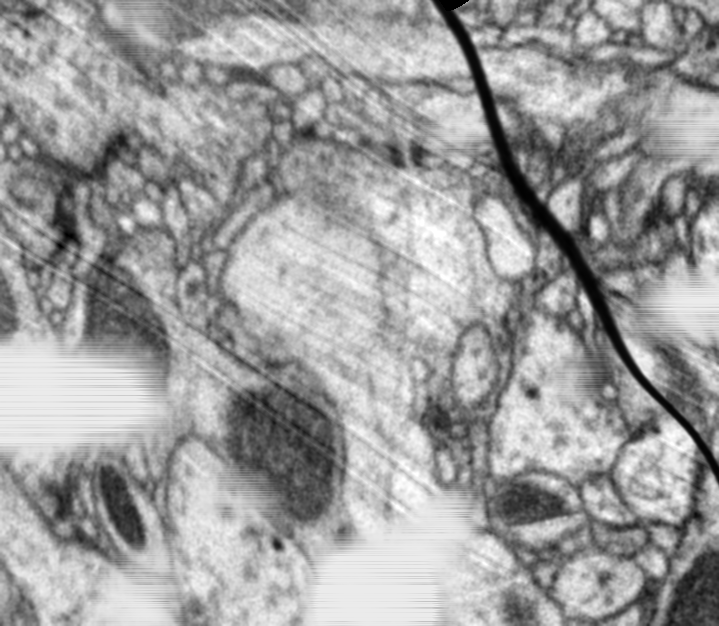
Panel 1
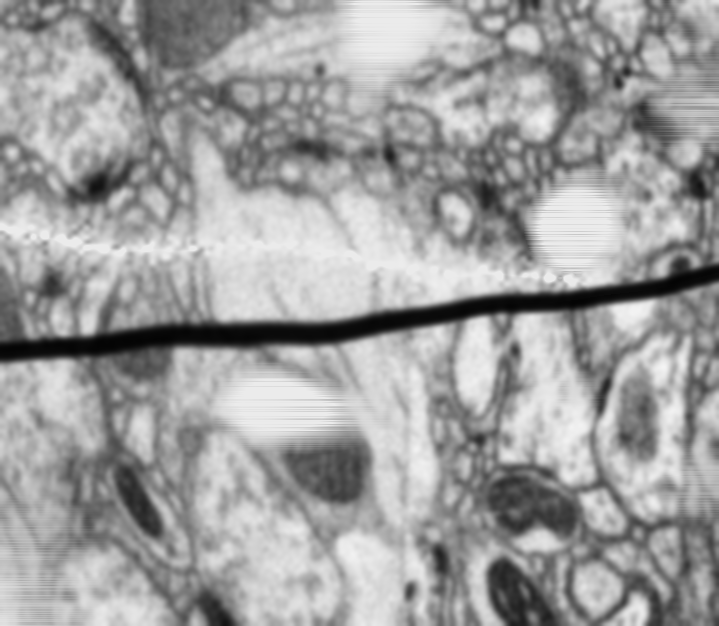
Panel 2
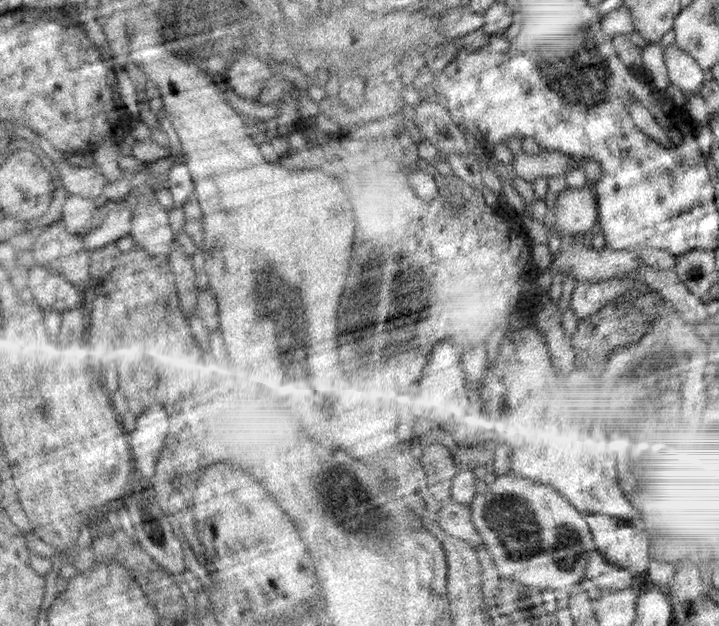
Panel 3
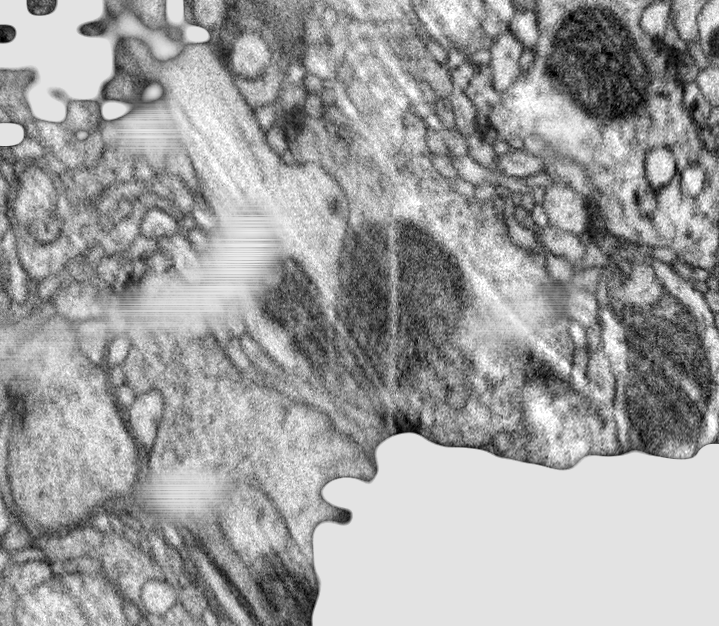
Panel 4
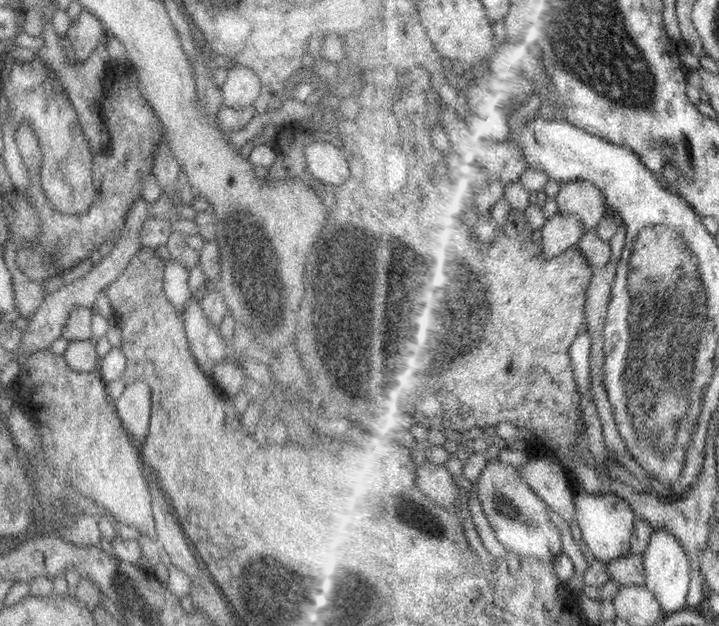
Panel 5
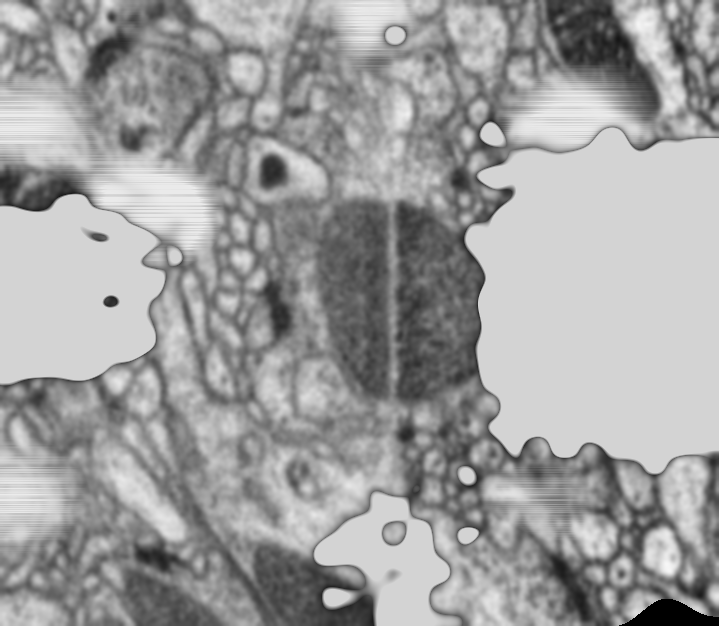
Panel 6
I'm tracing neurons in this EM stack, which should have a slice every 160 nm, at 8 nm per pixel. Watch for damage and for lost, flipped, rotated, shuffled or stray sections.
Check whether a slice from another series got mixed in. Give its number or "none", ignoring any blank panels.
none

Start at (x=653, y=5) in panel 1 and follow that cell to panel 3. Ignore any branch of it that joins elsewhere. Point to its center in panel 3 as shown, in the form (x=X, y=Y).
(x=683, y=70)

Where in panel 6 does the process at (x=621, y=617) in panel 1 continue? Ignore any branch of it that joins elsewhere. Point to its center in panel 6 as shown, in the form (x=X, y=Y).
(x=662, y=552)

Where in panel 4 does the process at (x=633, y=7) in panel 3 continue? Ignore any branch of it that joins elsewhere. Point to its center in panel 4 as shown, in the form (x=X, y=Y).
(x=688, y=2)

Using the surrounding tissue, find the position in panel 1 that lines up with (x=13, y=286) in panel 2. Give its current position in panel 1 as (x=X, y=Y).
(x=12, y=262)

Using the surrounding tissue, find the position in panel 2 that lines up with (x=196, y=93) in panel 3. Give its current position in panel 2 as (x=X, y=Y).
(x=191, y=105)

